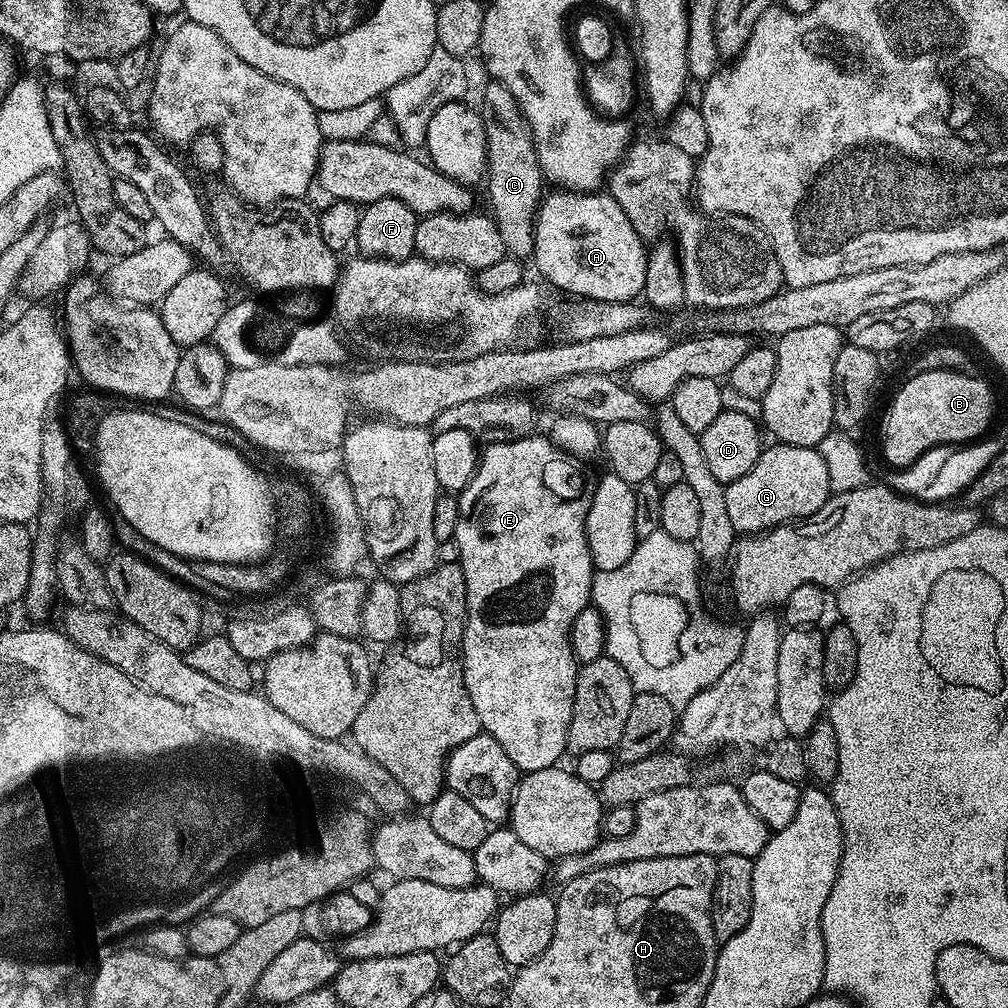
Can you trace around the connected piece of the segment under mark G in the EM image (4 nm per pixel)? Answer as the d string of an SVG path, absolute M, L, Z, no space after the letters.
M779 442L773 445L761 451L758 462L742 478L724 485L726 511L737 533L766 532L779 524L811 518L819 513L832 492L826 462L819 450Z

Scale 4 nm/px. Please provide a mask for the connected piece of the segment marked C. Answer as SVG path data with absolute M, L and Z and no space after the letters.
M489 79L487 83L482 115L488 147L486 184L488 180L488 200L492 203L490 212L498 226L498 234L502 234L505 253L528 258L536 250L536 209L540 207L542 199L540 187L546 184L546 180L540 170L532 128L514 94L510 94L504 84L494 79Z

